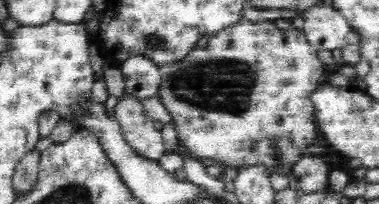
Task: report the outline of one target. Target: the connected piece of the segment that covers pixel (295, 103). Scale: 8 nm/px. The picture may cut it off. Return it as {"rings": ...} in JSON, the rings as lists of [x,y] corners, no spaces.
{"rings":[[[240,19],[234,25],[223,27],[214,35],[211,35],[204,47],[194,45],[181,58],[164,60],[161,64],[158,64],[160,81],[157,97],[166,109],[166,112],[168,112],[168,116],[172,120],[176,132],[178,132],[178,140],[193,159],[217,160],[228,164],[228,166],[234,169],[246,167],[246,165],[254,165],[254,163],[265,163],[269,167],[271,175],[272,173],[282,172],[282,174],[287,176],[290,173],[290,169],[292,169],[292,165],[303,156],[304,149],[310,145],[320,143],[312,102],[310,102],[310,95],[324,76],[324,64],[318,59],[317,51],[315,47],[308,43],[302,30],[298,31],[292,27],[288,31],[282,31],[276,27],[274,22],[262,21],[260,23],[250,23]]]}

